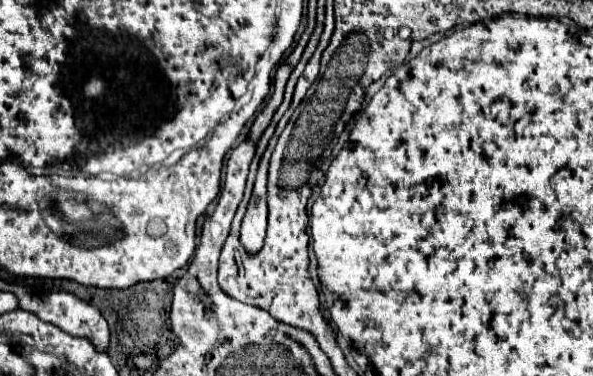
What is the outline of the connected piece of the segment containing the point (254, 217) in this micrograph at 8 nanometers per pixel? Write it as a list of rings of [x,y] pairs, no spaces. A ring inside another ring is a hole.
[[[274,140],[266,148],[266,154],[260,158],[254,192],[252,192],[252,198],[250,198],[246,216],[242,220],[242,228],[240,228],[240,242],[248,254],[256,254],[264,246],[264,238],[266,238],[266,216],[268,216],[266,178],[268,178],[268,160],[270,160],[270,154],[274,148],[272,144],[274,144]]]

